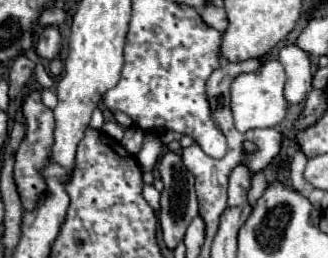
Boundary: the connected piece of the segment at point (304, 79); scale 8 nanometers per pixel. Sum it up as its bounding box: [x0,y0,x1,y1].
[278,45,312,105]

